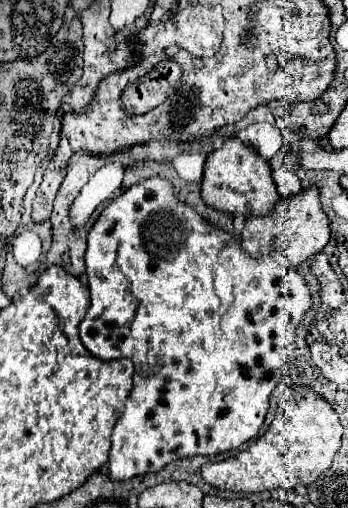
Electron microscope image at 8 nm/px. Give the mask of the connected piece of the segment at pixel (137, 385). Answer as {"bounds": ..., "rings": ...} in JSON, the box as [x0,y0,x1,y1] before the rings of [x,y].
{"bounds":[81,177,313,481],"rings":[[[147,177],[141,183],[125,189],[119,197],[111,199],[93,227],[87,235],[87,283],[91,289],[91,307],[87,311],[87,317],[81,321],[81,341],[91,351],[91,355],[97,355],[101,359],[117,359],[117,357],[129,357],[135,363],[135,379],[133,379],[133,391],[125,403],[125,409],[119,415],[119,421],[111,435],[111,451],[109,451],[109,479],[111,481],[129,481],[137,475],[161,471],[171,461],[193,457],[193,455],[217,455],[225,451],[233,451],[241,447],[243,443],[251,441],[267,415],[271,391],[281,381],[281,365],[285,357],[285,347],[295,341],[295,333],[305,319],[305,313],[313,307],[311,303],[311,289],[305,277],[289,263],[289,259],[283,255],[283,251],[275,249],[269,255],[251,257],[235,235],[223,231],[221,227],[213,225],[211,221],[203,219],[191,205],[181,203],[173,183],[163,177]]]}

